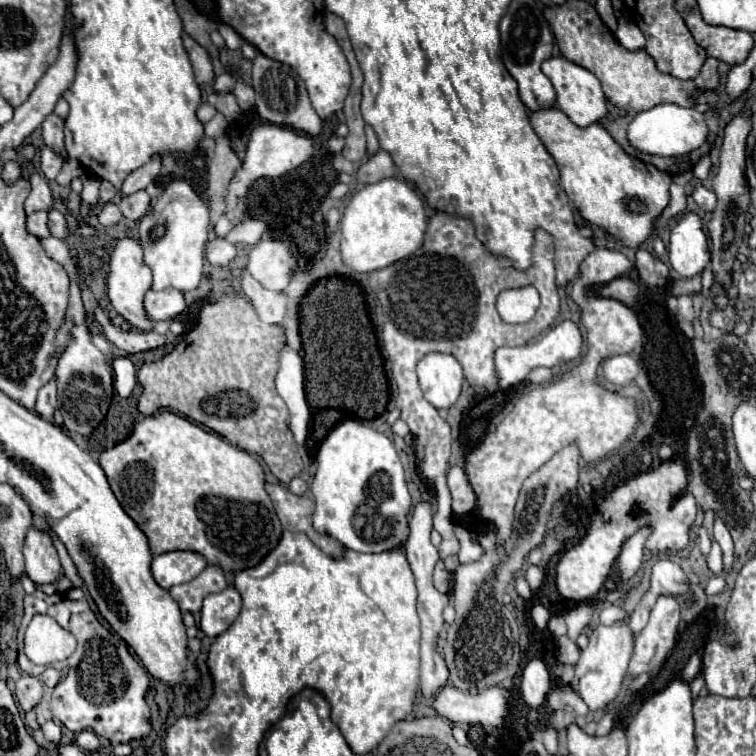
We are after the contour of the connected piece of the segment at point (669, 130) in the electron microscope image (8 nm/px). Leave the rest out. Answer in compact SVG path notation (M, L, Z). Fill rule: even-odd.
M663 103L663 105L655 105L649 111L639 113L627 129L627 139L641 153L659 155L659 157L677 157L677 155L687 155L705 143L707 125L699 111L691 107Z

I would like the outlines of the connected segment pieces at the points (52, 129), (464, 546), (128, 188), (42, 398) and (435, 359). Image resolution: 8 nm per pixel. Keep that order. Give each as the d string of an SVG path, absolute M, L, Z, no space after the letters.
M51 113L43 125L43 139L45 139L45 145L51 147L57 155L65 155L65 137L63 137L63 121Z
M457 525L455 527L455 535L457 535L459 543L461 543L461 549L457 553L459 563L471 563L471 561L477 561L477 559L483 557L483 547L479 545L477 539L471 537L471 533L465 527Z
M153 157L147 165L143 165L143 167L137 169L137 171L133 171L133 173L125 179L125 183L123 183L123 187L121 187L121 197L127 197L127 195L131 195L131 193L137 193L137 191L145 189L145 187L159 175L159 171L161 171L161 157Z
M55 379L45 385L41 391L39 391L39 397L37 397L37 405L35 405L35 411L37 415L41 415L43 419L51 421L53 419L53 413L57 409L57 387L55 387Z
M427 353L419 365L419 387L435 409L449 409L461 395L463 371L453 355Z

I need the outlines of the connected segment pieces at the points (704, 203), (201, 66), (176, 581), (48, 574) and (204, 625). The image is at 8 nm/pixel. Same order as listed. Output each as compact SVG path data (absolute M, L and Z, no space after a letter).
M695 183L691 197L695 199L695 203L697 203L703 211L713 211L715 205L717 205L717 197L715 197L715 193L709 191L709 189L705 189L703 183Z
M183 33L183 45L185 45L185 51L187 51L189 61L193 65L195 81L199 85L211 83L213 81L213 65L211 65L211 59L209 59L209 53L197 41L193 41L187 33Z
M171 551L171 553L157 555L153 559L151 573L159 587L171 589L173 585L181 585L195 579L205 567L207 561L199 553Z
M31 529L25 539L25 573L31 577L35 585L55 583L61 575L61 563L57 557L57 549L53 549L51 537L45 533L37 533Z
M227 587L221 593L209 595L203 601L199 629L207 637L217 637L225 633L241 611L241 595L235 587Z

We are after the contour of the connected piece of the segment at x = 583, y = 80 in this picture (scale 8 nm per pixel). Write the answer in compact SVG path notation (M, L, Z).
M551 57L551 59L545 61L545 65L543 65L543 73L551 79L551 83L553 83L553 87L555 87L559 109L561 109L577 127L589 127L589 125L599 123L599 121L603 121L603 119L607 117L607 99L605 99L605 95L603 95L603 89L601 89L599 79L597 79L591 71L587 71L587 69L571 63L571 61L565 59L565 57Z

